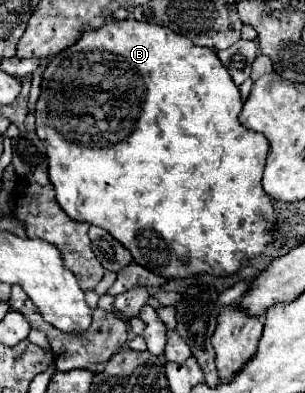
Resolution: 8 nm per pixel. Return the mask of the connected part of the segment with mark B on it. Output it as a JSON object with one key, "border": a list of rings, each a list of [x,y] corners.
{"border":[[[127,18],[109,20],[105,26],[97,30],[87,30],[77,44],[69,46],[49,62],[45,70],[45,80],[41,84],[41,96],[37,102],[37,112],[41,114],[41,122],[45,124],[45,142],[49,146],[49,180],[55,186],[57,204],[71,220],[87,222],[109,232],[131,252],[137,264],[167,280],[189,278],[207,272],[211,276],[235,274],[241,268],[241,260],[235,256],[237,250],[243,250],[247,258],[259,256],[269,242],[269,234],[273,232],[273,218],[269,216],[269,210],[273,210],[273,198],[261,186],[269,142],[263,134],[247,130],[239,124],[237,116],[241,112],[241,106],[243,100],[239,88],[229,78],[229,72],[221,66],[217,54],[209,48],[193,44],[189,38],[171,32],[169,28],[145,22],[141,24],[137,20]]]}

